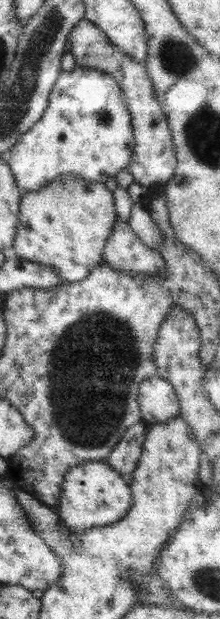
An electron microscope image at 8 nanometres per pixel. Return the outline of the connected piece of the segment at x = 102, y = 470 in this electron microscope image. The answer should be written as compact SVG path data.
M86 461L66 472L62 495L58 496L58 508L54 511L60 521L74 533L83 533L90 528L108 526L122 517L132 506L132 491L129 482L106 461Z

